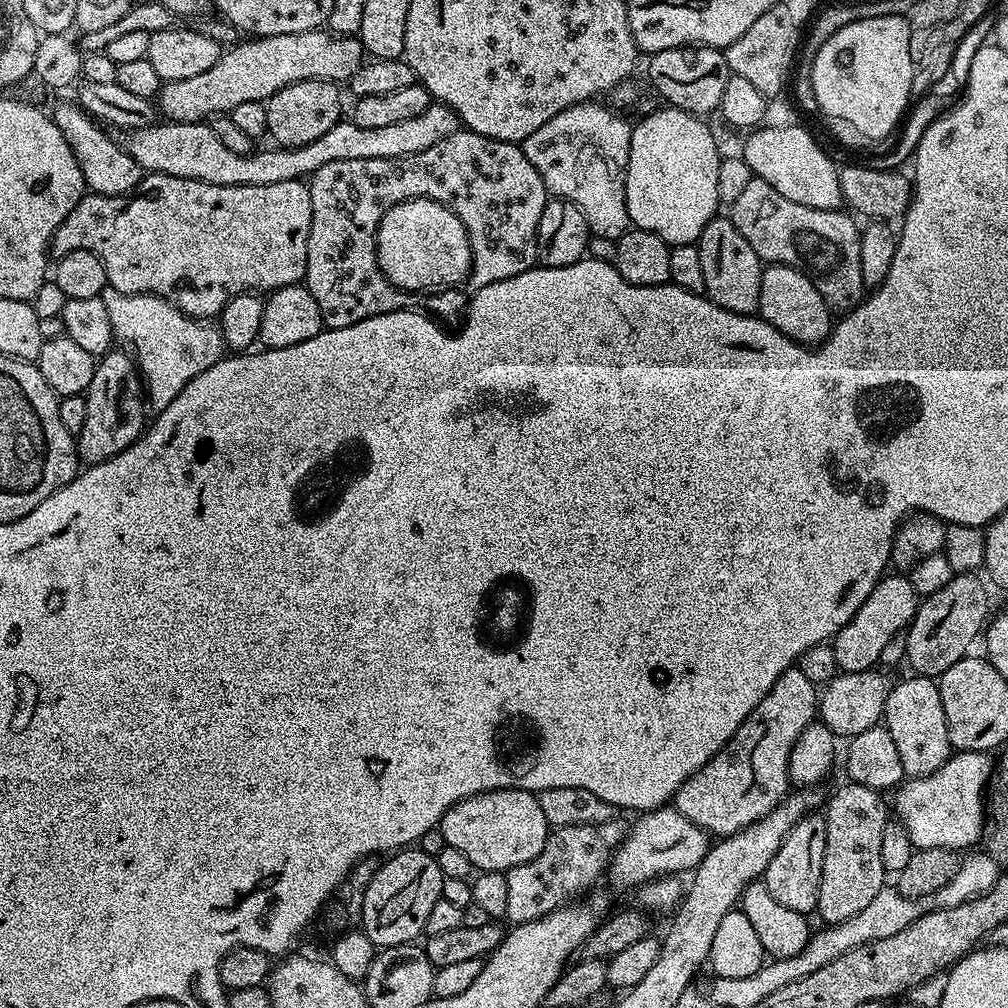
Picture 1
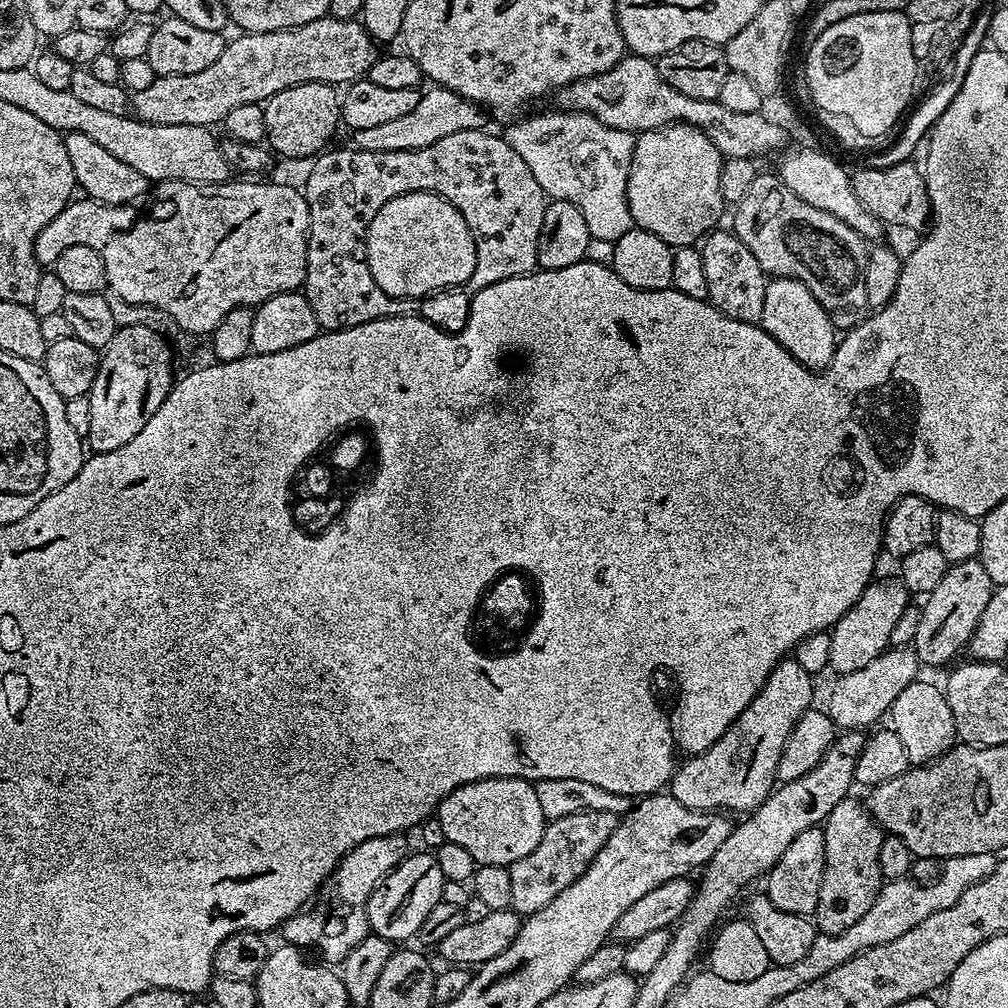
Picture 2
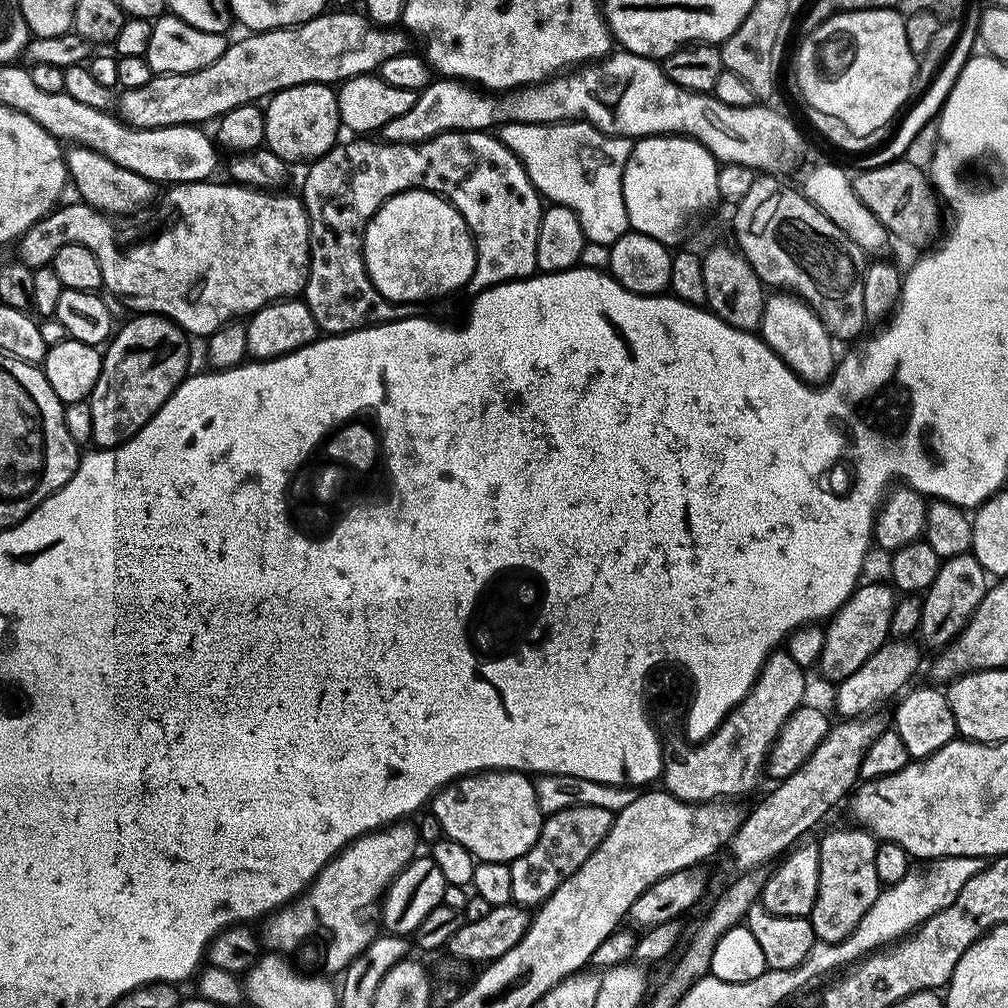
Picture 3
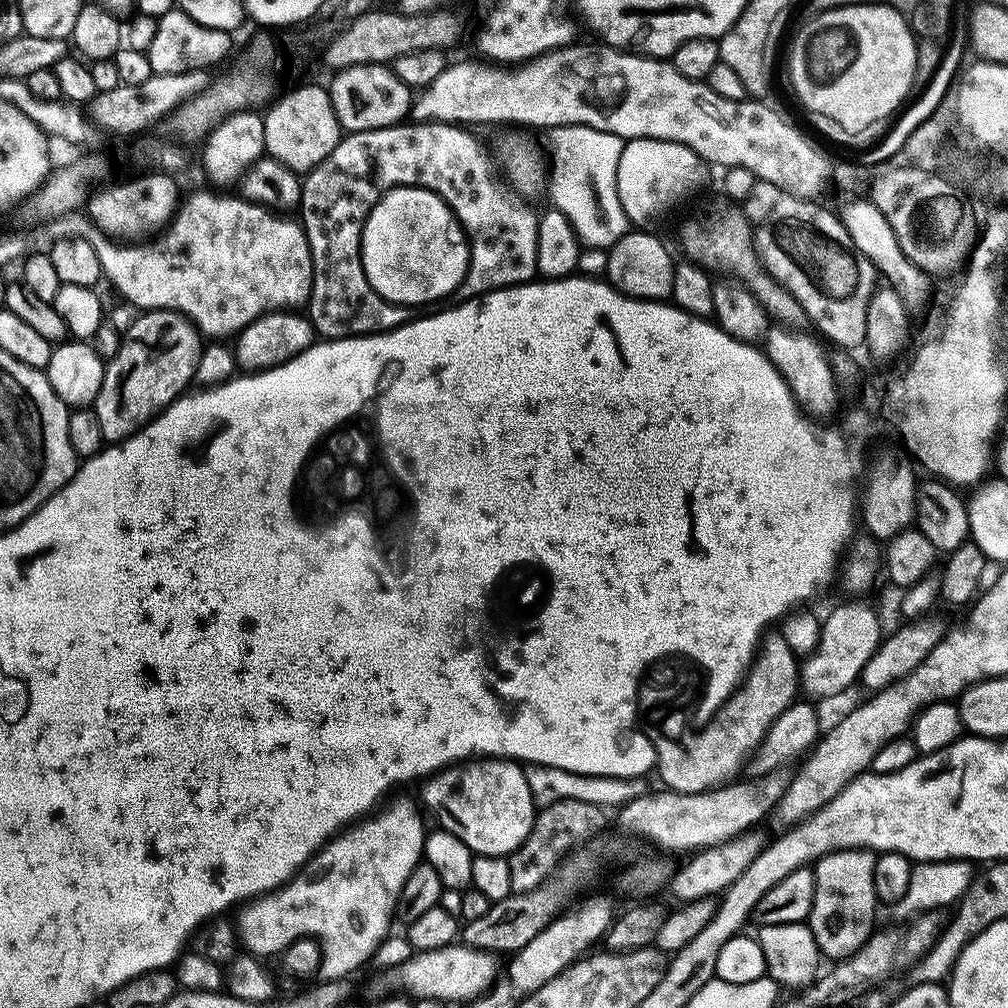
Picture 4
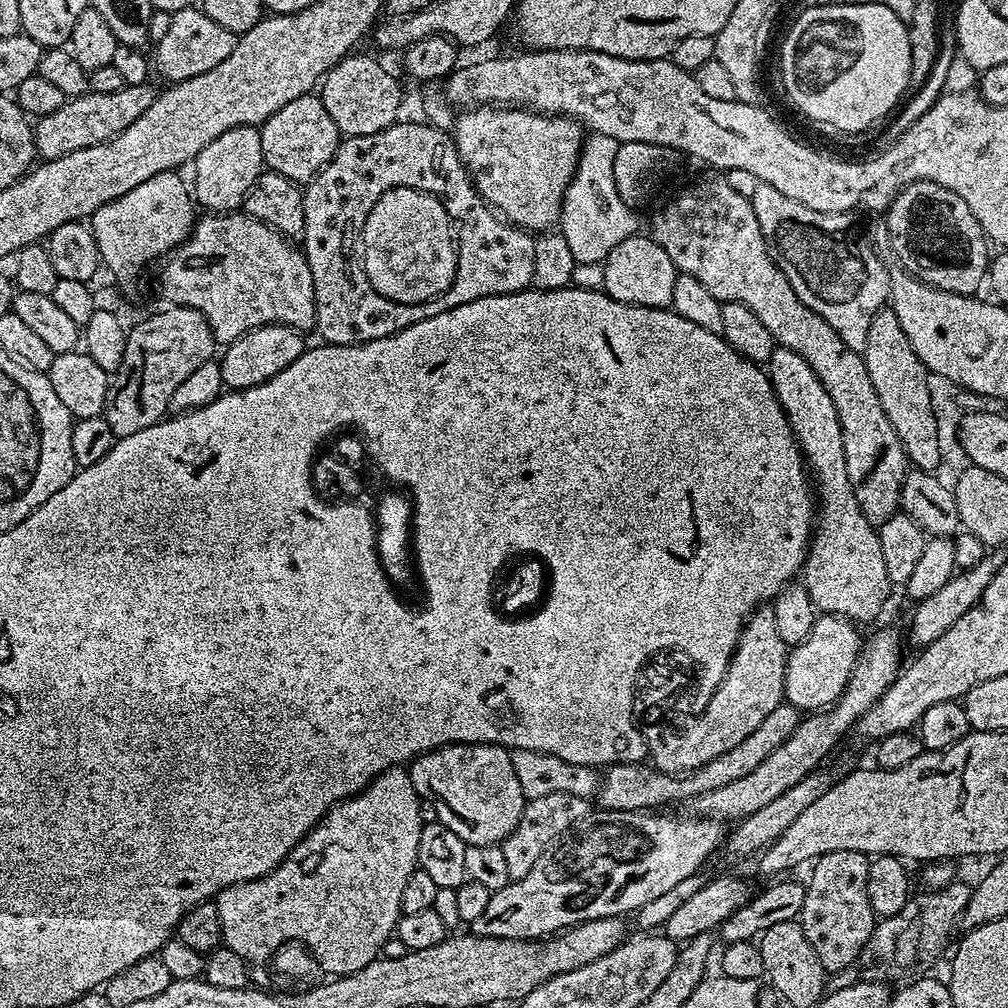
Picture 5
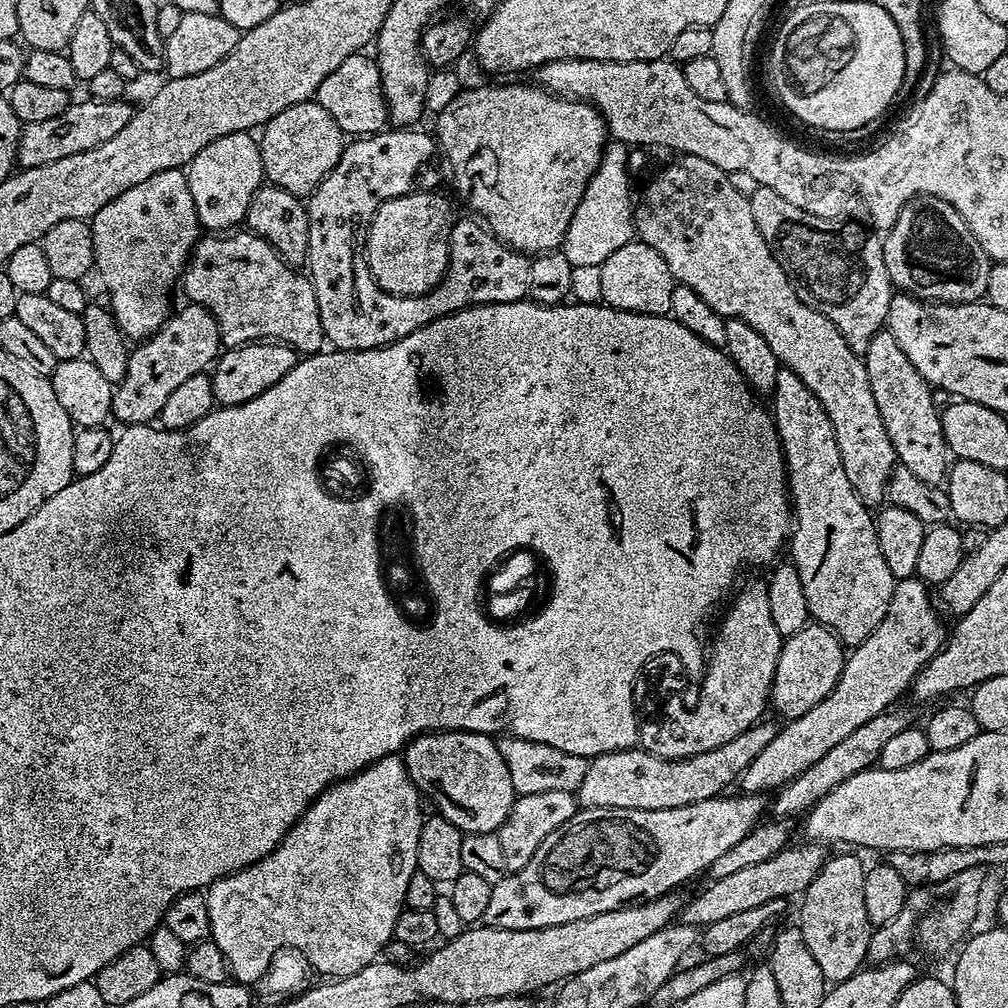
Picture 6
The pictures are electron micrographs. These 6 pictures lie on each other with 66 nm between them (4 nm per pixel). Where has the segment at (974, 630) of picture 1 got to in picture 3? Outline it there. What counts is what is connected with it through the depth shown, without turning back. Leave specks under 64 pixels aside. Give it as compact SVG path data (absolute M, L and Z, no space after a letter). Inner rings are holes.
M965 554L947 557L941 563L931 587L923 595L919 631L925 632L934 643L940 644L939 646L951 644L968 625L968 620L975 614L989 587L990 577L976 556Z

